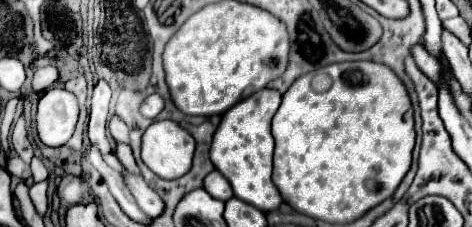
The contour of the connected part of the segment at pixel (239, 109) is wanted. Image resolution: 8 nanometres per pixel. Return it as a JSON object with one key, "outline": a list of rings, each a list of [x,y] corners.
{"outline":[[[260,89],[250,97],[236,103],[222,115],[222,121],[212,137],[210,161],[212,165],[228,179],[234,189],[234,195],[260,211],[274,211],[282,197],[272,183],[272,151],[274,139],[270,135],[270,121],[280,107],[280,93],[276,89]]]}

